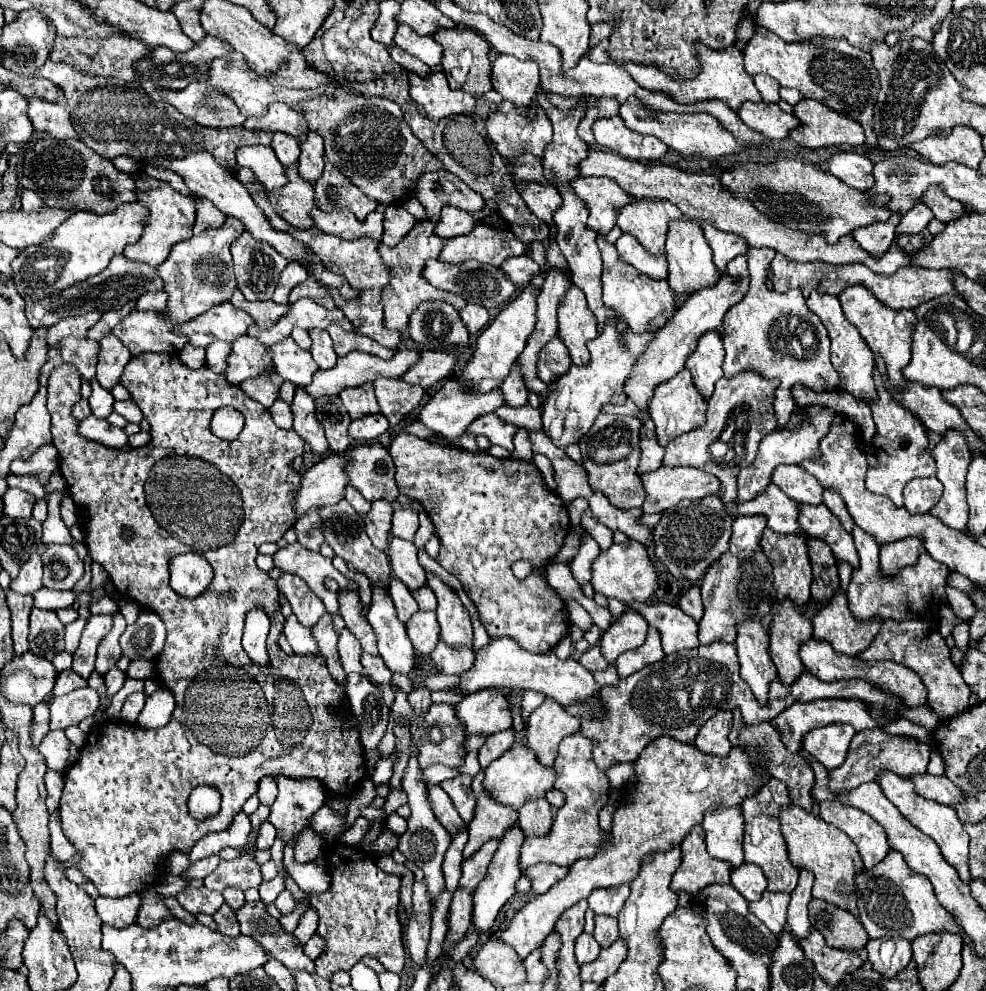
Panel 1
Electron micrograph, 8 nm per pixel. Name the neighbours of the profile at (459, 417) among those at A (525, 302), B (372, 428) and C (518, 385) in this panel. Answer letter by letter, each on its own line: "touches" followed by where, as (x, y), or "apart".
A: touches (474, 387)
B: apart
C: touches (502, 394)

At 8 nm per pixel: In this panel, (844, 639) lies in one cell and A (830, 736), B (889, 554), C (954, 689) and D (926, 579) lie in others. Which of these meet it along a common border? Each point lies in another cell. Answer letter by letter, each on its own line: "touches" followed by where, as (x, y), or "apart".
A: apart
B: apart
C: touches (872, 640)
D: touches (853, 615)

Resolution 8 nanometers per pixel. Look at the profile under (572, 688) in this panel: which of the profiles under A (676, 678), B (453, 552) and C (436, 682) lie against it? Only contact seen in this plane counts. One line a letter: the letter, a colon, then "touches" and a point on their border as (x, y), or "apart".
A: touches (583, 701)
B: touches (521, 646)
C: touches (458, 684)

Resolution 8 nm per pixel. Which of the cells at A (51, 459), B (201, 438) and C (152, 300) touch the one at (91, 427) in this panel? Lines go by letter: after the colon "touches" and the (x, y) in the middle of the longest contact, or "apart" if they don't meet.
A: apart
B: touches (94, 440)
C: apart

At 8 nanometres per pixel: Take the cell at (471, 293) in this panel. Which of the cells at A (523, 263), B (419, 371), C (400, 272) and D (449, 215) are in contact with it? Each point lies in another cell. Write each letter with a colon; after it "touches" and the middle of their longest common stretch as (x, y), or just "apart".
A: touches (508, 279)
B: apart
C: touches (438, 288)
D: apart

